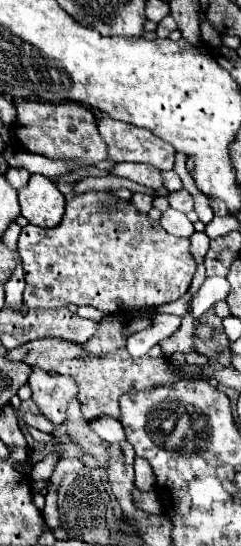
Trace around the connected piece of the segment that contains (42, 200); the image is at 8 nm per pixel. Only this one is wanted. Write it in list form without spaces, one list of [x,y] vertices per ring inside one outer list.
[[[31,175],[27,187],[19,193],[19,205],[21,215],[29,223],[49,229],[61,223],[65,197],[51,179],[43,175]]]

